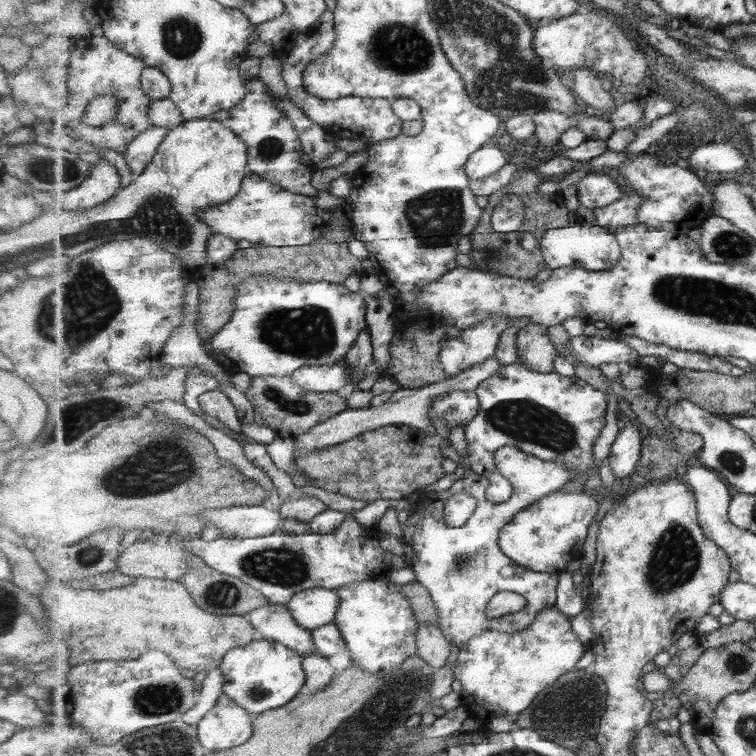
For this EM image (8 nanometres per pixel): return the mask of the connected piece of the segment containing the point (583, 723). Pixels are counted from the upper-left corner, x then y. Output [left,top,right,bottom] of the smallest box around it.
[513,668,607,751]

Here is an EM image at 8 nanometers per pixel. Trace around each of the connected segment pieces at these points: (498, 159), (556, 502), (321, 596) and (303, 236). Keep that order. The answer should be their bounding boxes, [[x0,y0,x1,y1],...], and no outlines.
[[466,144,507,179],[499,490,599,573],[286,588,341,631],[197,172,327,247]]

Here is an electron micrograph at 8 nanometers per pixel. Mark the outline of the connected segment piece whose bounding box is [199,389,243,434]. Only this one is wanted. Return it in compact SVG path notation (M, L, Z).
M219 389L202 394L199 398L201 407L210 416L215 416L234 433L241 433L242 422L237 417L237 408Z

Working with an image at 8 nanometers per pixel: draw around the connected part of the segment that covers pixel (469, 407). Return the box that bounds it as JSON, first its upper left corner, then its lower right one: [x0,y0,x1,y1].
[429,390,480,429]

